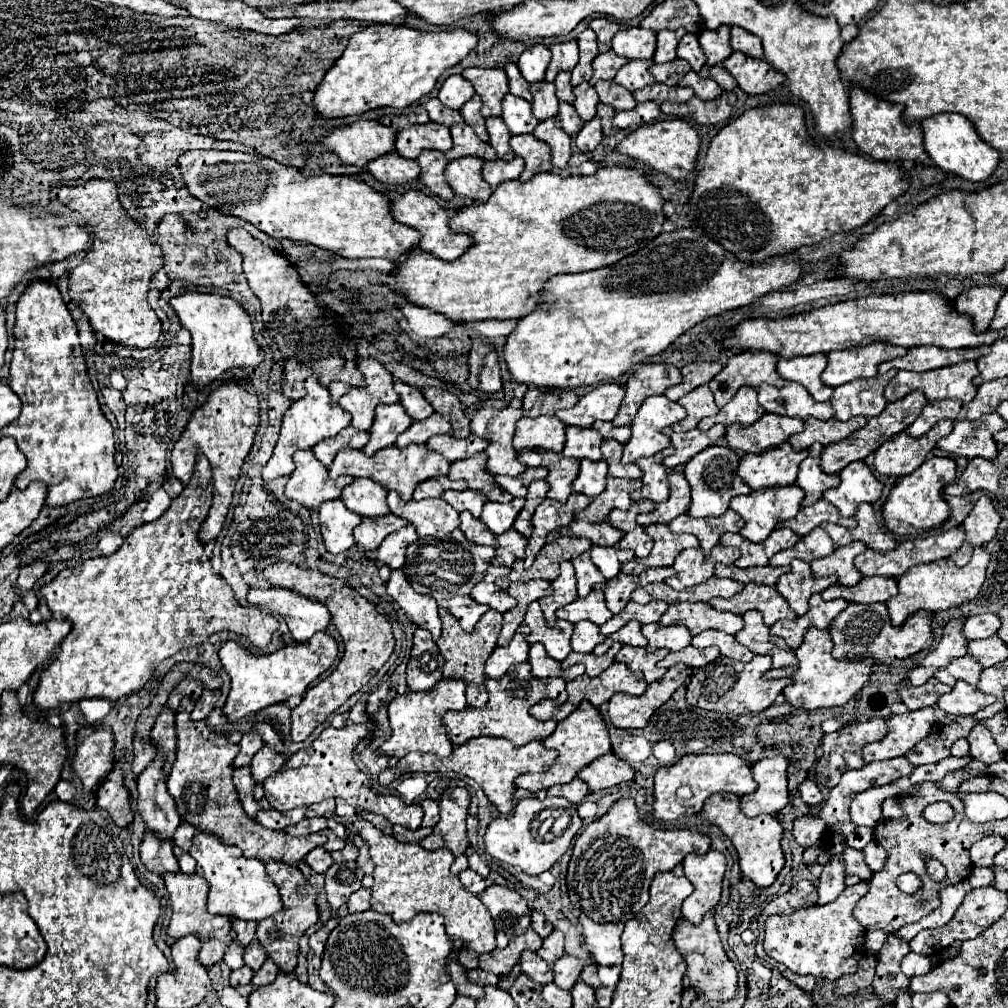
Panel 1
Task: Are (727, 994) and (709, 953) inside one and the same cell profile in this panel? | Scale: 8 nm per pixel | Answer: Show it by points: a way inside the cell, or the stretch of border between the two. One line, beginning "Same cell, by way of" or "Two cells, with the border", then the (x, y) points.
Same cell, by way of (728, 992)

